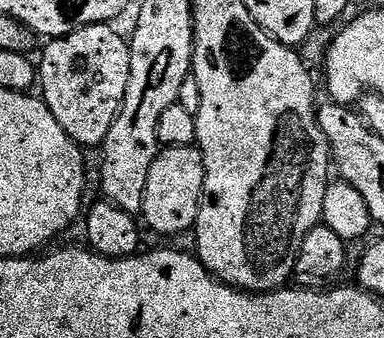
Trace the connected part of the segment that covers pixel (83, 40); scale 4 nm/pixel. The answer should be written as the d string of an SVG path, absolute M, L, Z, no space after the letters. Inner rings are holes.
M92 23L90 27L80 27L78 31L72 31L70 35L48 40L44 44L45 52L42 53L41 59L39 58L40 94L51 109L55 121L63 125L65 132L82 149L100 148L104 144L107 133L111 133L111 125L117 120L127 93L131 73L129 44L126 36L121 36L115 28L116 26L107 23Z

